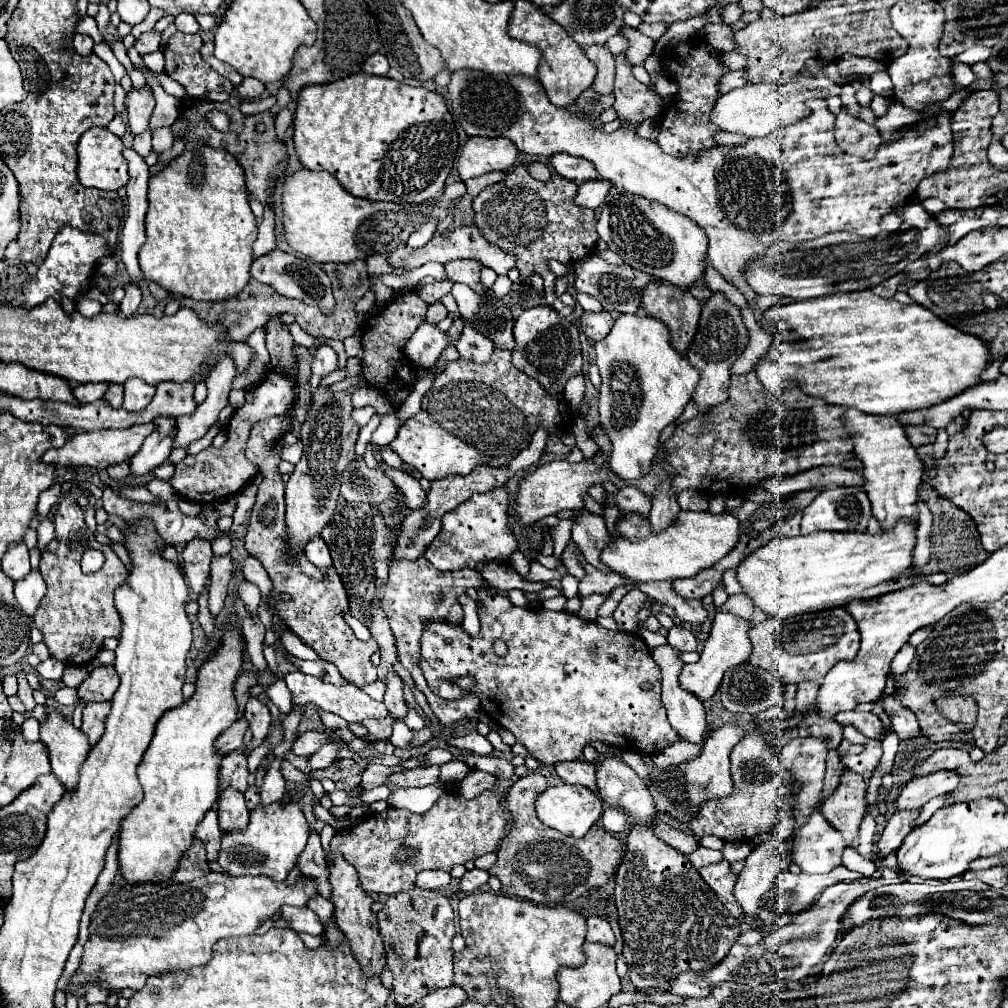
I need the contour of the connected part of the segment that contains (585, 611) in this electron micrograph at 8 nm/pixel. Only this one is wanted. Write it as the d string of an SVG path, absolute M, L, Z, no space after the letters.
M592 594L592 596L582 598L582 608L580 608L578 616L582 616L584 620L596 620L596 610L602 602L604 602L604 596L600 596L600 594Z

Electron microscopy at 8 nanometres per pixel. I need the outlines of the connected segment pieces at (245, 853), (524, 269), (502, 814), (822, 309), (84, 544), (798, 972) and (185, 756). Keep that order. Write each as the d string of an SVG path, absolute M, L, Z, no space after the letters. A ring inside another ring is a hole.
M258 804L250 810L250 822L244 830L232 830L222 834L218 864L230 876L268 876L272 880L286 880L290 868L296 864L296 856L304 850L310 834L310 826L296 804Z
M522 162L508 170L500 182L486 186L472 202L474 222L480 232L490 238L492 244L498 244L502 250L518 258L516 268L520 270L520 280L524 284L528 282L530 272L538 272L544 278L546 294L550 294L550 306L556 308L562 316L572 314L574 308L564 306L554 294L556 276L546 268L546 260L558 260L562 264L576 262L594 252L594 244L598 240L594 210L580 208L572 200L576 188L576 182L566 180L554 172L548 182L536 180L528 172L528 164Z
M448 788L426 814L412 814L392 806L380 814L370 812L354 826L338 830L330 848L340 852L358 870L366 892L396 894L414 886L414 878L422 870L450 872L456 864L466 864L486 852L494 852L506 836L506 826L508 816L496 792L484 790L476 798L464 798L458 788Z
M870 290L832 292L820 298L776 304L768 308L764 316L770 324L786 322L798 336L798 342L802 342L802 346L796 346L774 338L768 358L762 358L756 366L758 380L776 396L780 396L780 390L784 390L790 382L796 382L806 394L820 396L830 404L850 406L866 414L894 416L932 408L962 394L970 386L980 384L980 374L990 364L990 346L986 346L982 338L942 322L942 318L930 314L930 310L920 304L900 304L894 298L876 296Z
M64 496L56 506L54 528L60 546L54 554L44 552L40 558L40 574L48 586L48 592L34 614L34 624L44 634L44 642L54 658L66 664L82 666L96 656L104 638L120 638L122 620L114 606L114 590L126 582L128 570L122 560L114 556L110 546L104 546L94 538L84 522L84 510L72 498ZM86 548L98 548L106 554L104 566L94 574L82 574L80 570L80 558ZM86 640L92 640L88 650L82 648L82 642Z
M883 877L873 879L866 884L862 882L852 882L852 884L834 884L826 888L816 902L810 908L798 913L789 924L778 927L766 935L760 944L754 946L740 946L734 944L726 958L718 962L718 966L712 966L710 970L700 972L686 972L674 978L666 990L660 992L670 992L678 994L684 998L704 998L714 986L730 980L738 984L748 984L748 986L758 986L758 984L770 984L770 982L780 982L780 980L799 981L807 976L808 969L824 961L824 956L830 951L839 931L842 912L846 906L856 900L858 896L878 888L883 885Z
M230 626L224 630L218 648L198 668L194 694L158 720L154 738L138 766L144 800L130 810L118 832L118 860L128 884L168 882L182 850L188 850L192 844L198 822L216 806L220 794L218 770L224 756L216 750L214 742L238 718L234 684L242 672L242 664L244 638L238 628Z

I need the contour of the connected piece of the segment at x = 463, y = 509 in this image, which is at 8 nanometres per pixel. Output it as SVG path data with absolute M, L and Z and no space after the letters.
M496 488L486 494L474 494L456 510L442 518L442 530L426 550L426 560L442 572L454 572L476 566L480 562L508 562L512 552L518 550L518 540L510 530L508 490Z

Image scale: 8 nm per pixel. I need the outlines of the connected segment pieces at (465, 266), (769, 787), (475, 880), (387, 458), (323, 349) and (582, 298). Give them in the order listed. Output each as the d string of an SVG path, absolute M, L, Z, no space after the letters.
M470 259L454 260L450 264L446 264L446 274L448 280L452 282L464 282L468 284L472 290L476 290L480 294L482 282L480 282L480 262L474 262Z
M754 728L750 730L732 750L730 754L732 760L732 780L734 780L734 790L726 798L714 798L712 802L704 802L702 810L686 824L696 836L706 836L714 834L726 842L742 842L742 840L752 840L754 836L762 832L772 832L776 826L776 818L780 812L780 800L778 800L778 788L780 788L780 778L778 778L778 764L780 758L770 750L768 740L764 738L762 730Z
M472 868L472 870L468 870L468 872L462 876L462 880L460 880L460 890L464 890L466 894L476 892L476 890L480 890L480 888L488 882L488 878L490 878L490 874L488 874L486 870Z
M381 448L380 453L383 457L383 461L389 466L392 466L398 470L402 470L403 472L405 471L401 458L390 448Z
M320 346L312 362L312 372L318 376L326 376L332 370L336 370L336 362L338 362L336 352L330 346Z
M578 294L576 300L578 300L578 304L580 304L586 312L602 312L602 310L604 310L602 304L600 304L596 298L592 298L590 294Z

